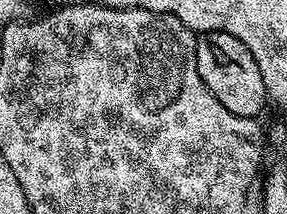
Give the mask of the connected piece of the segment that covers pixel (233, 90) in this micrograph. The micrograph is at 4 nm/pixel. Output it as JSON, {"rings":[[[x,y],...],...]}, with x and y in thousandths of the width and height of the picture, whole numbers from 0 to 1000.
{"rings":[[[707,145],[686,168],[683,322],[725,397],[739,453],[794,509],[794,528],[822,528],[836,547],[882,556],[909,542],[913,495],[930,495],[934,467],[920,416],[920,360],[906,360],[878,248],[822,173],[794,173],[777,145]]]}

